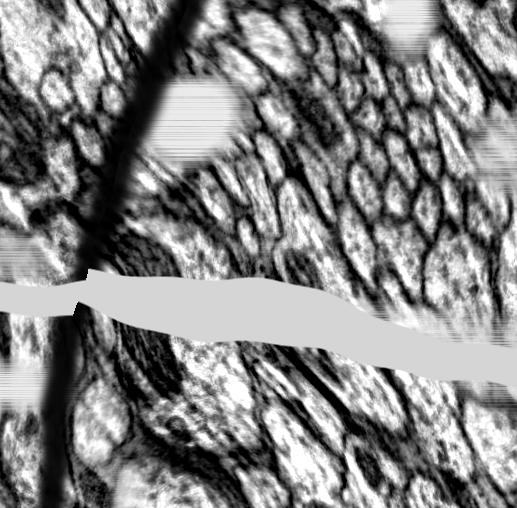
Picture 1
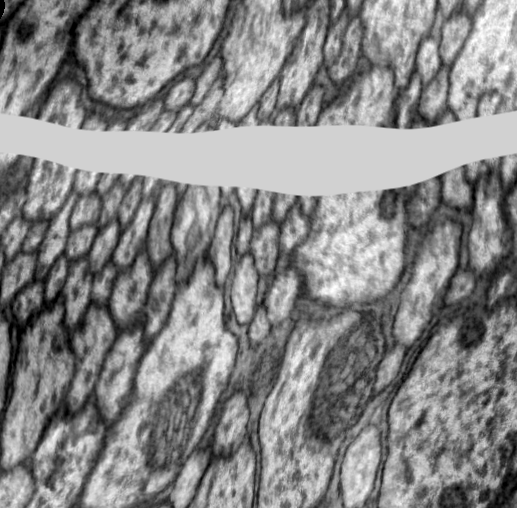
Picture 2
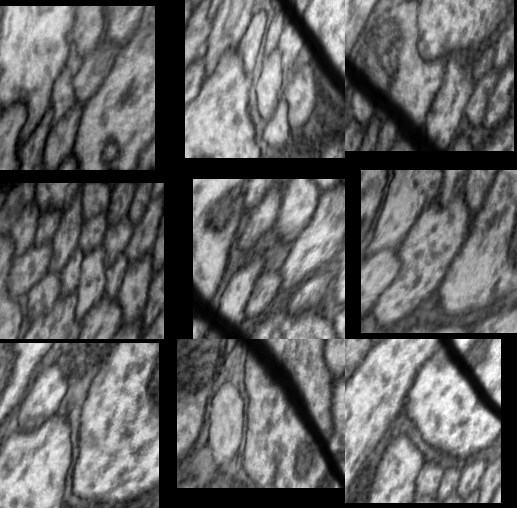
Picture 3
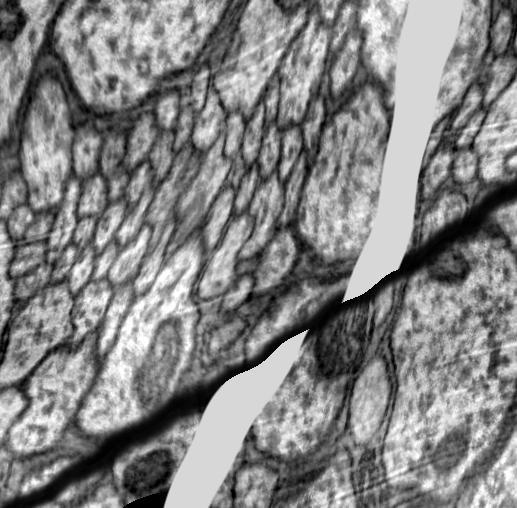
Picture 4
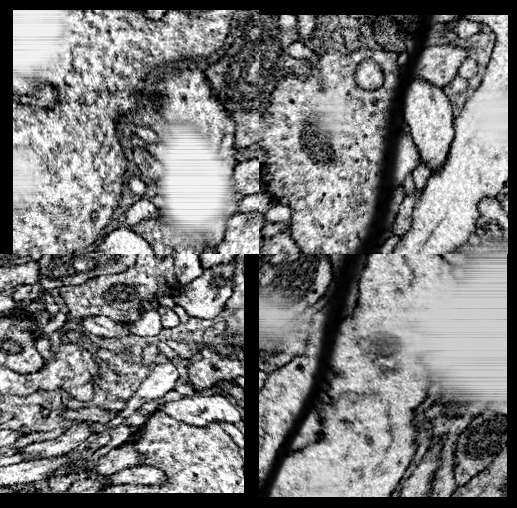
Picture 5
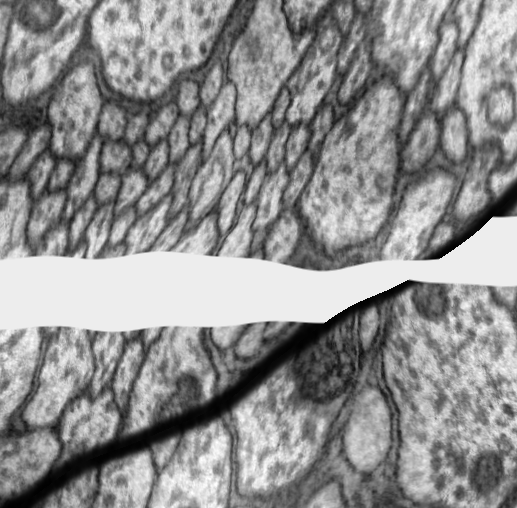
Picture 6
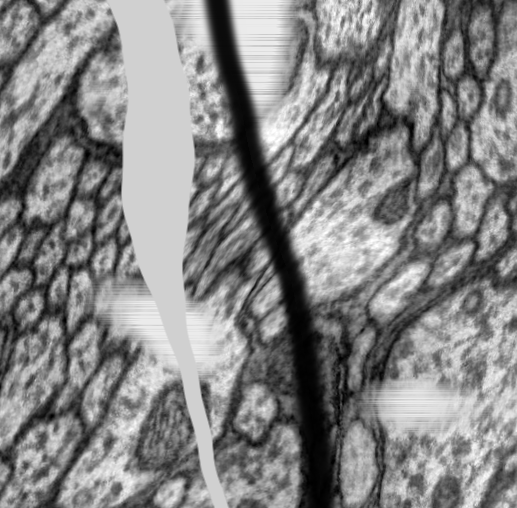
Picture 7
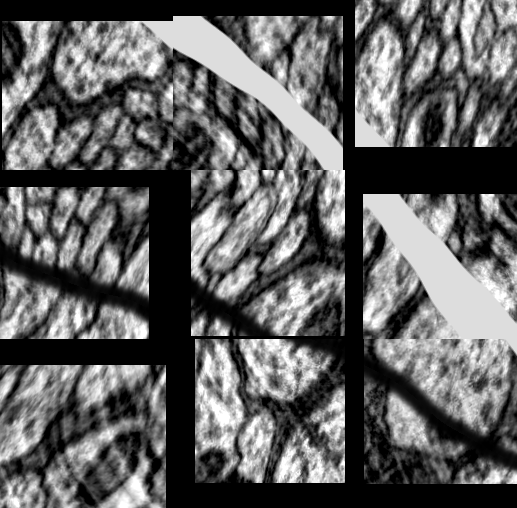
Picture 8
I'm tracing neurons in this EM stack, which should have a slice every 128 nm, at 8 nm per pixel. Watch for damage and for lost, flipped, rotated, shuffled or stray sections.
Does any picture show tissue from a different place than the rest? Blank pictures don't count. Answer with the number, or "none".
5

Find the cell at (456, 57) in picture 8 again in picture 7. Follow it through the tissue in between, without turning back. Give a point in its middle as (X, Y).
(473, 189)

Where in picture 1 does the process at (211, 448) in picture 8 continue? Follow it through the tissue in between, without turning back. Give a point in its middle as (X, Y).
(309, 468)

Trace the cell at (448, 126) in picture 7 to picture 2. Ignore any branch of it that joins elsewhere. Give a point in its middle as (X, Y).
(429, 60)

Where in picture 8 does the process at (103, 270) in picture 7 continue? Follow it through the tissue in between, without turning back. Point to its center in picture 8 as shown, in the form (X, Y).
(65, 204)

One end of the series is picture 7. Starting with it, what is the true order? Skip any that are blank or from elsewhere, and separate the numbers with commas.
7, 3, 2, 6, 4, 1, 8

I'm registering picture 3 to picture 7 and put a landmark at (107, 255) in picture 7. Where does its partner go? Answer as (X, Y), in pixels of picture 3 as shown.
(119, 249)

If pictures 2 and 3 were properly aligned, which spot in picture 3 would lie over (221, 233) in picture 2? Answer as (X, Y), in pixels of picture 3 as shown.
(253, 17)

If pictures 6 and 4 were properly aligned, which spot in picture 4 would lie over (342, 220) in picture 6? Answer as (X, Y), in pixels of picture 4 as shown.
(342, 252)

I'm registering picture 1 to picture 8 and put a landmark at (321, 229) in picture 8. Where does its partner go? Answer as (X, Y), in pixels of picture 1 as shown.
(168, 166)

